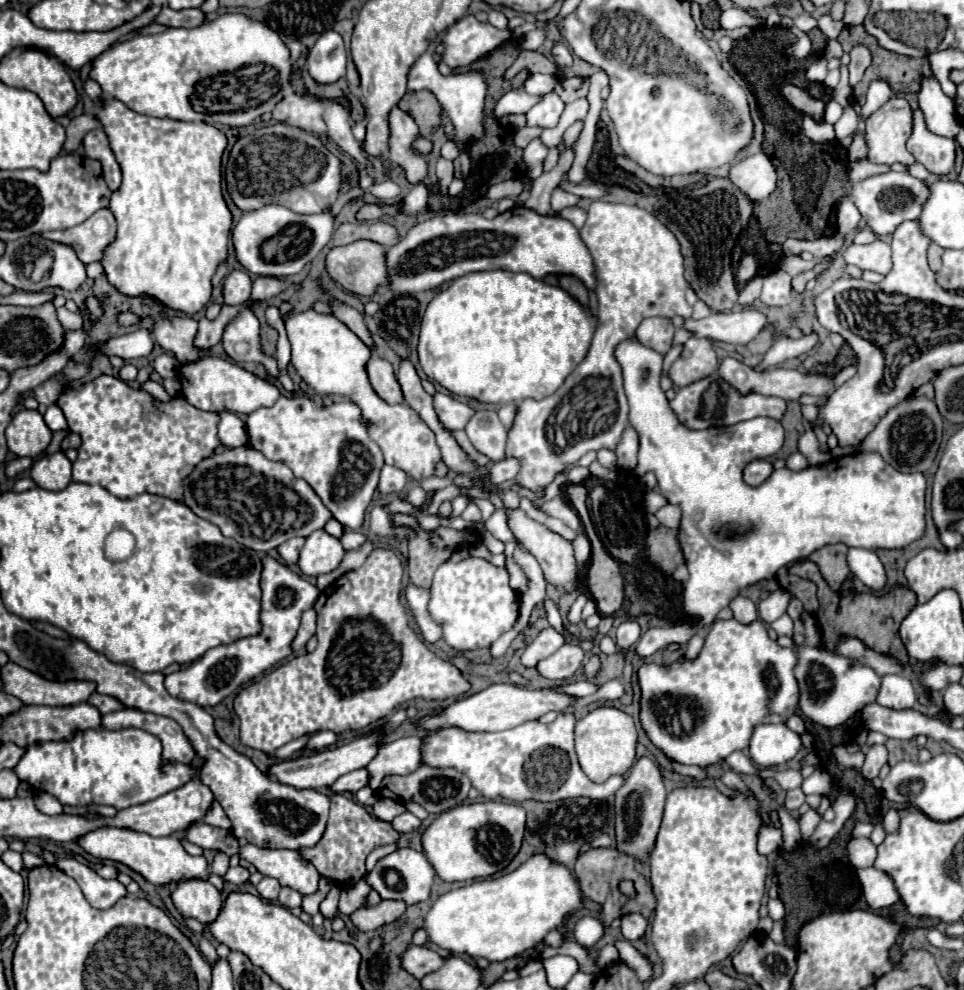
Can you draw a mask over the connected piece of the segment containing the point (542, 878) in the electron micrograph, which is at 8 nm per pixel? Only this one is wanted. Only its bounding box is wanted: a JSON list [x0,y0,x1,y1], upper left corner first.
[424,854,584,962]

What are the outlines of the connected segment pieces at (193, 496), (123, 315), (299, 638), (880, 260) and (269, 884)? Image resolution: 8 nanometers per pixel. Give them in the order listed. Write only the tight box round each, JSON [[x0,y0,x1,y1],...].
[[184,446,332,552],[116,310,142,328],[294,608,316,652],[844,240,892,274],[256,878,280,900]]

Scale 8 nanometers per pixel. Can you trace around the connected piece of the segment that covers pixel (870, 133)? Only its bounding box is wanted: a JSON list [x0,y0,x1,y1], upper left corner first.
[866,96,914,166]

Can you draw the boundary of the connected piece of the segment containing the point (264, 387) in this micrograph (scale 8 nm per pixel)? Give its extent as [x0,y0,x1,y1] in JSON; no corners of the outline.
[178,356,280,414]

